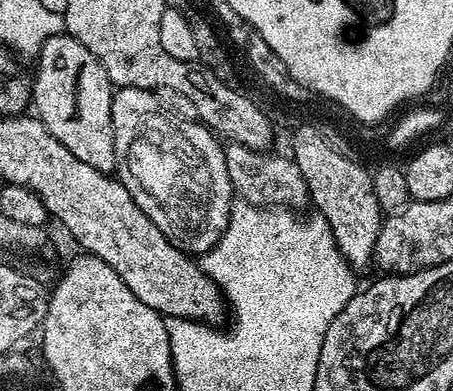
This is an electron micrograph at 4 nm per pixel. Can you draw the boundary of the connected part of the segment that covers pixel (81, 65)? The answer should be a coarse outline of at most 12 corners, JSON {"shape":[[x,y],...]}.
{"shape":[[81,42],[43,43],[38,119],[73,158],[114,173],[113,85]]}

